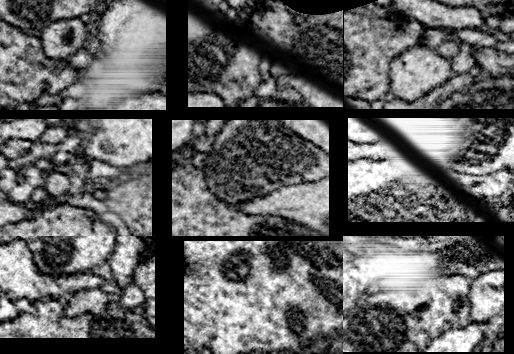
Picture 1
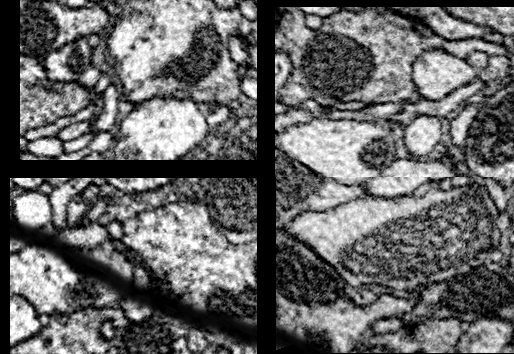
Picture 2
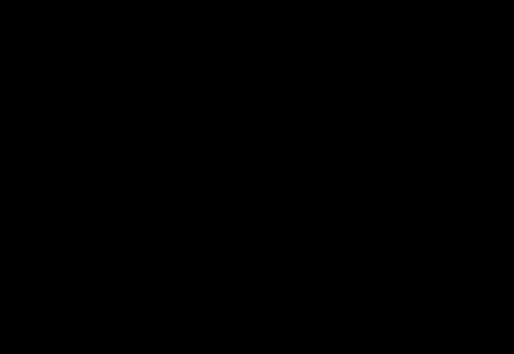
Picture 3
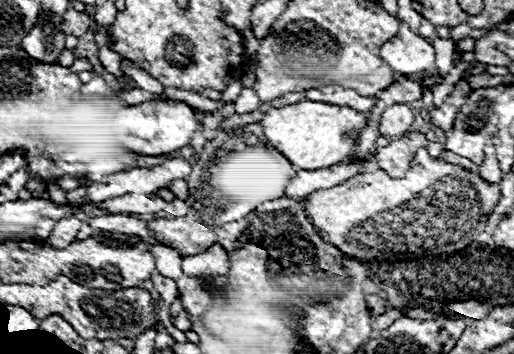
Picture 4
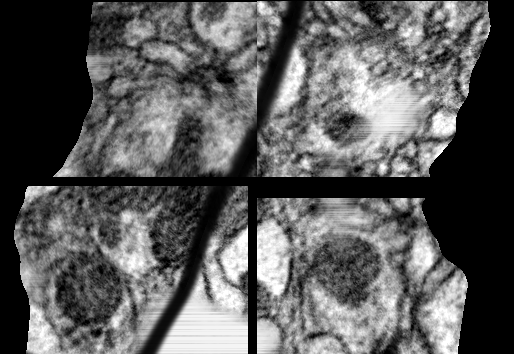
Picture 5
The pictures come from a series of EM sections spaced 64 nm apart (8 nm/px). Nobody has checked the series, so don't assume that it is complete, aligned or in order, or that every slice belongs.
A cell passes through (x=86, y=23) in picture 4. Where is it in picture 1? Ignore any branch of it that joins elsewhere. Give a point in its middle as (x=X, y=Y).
(x=27, y=0)

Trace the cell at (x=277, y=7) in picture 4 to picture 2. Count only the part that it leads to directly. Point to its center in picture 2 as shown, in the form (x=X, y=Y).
(x=279, y=66)

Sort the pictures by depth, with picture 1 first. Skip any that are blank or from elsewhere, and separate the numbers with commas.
1, 2, 5, 4

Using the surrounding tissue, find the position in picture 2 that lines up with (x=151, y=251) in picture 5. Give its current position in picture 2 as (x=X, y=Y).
(x=326, y=309)

